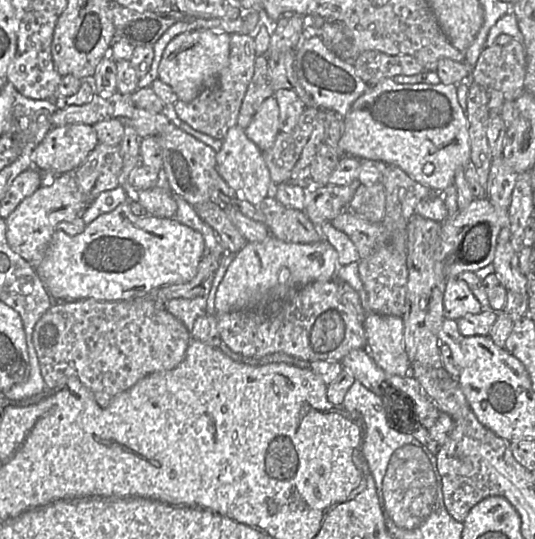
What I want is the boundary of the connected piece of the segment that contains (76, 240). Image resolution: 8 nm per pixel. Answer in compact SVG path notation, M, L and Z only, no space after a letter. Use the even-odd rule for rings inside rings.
M129 194L129 198L124 203L120 204L113 211L97 217L94 221L85 227L83 232L71 236L63 231L57 230L52 235L45 256L36 270L45 288L48 290L54 301L77 301L92 299L99 302L120 302L123 300L129 300L131 298L137 298L146 295L151 291L157 291L159 288L165 286L185 283L195 276L198 265L205 254L205 242L203 236L199 232L181 224L173 218L160 218L151 215L139 217L134 215L131 211L131 204L132 202L136 201L130 199L130 195L136 194Z

